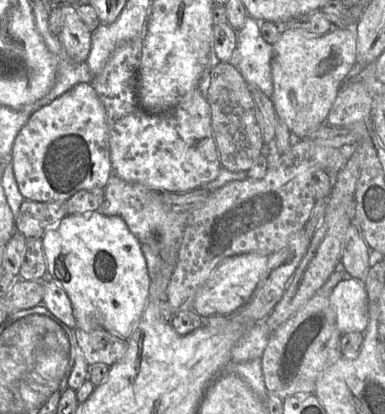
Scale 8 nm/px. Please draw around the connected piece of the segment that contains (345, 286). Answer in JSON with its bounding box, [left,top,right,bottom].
[329,277,368,334]

